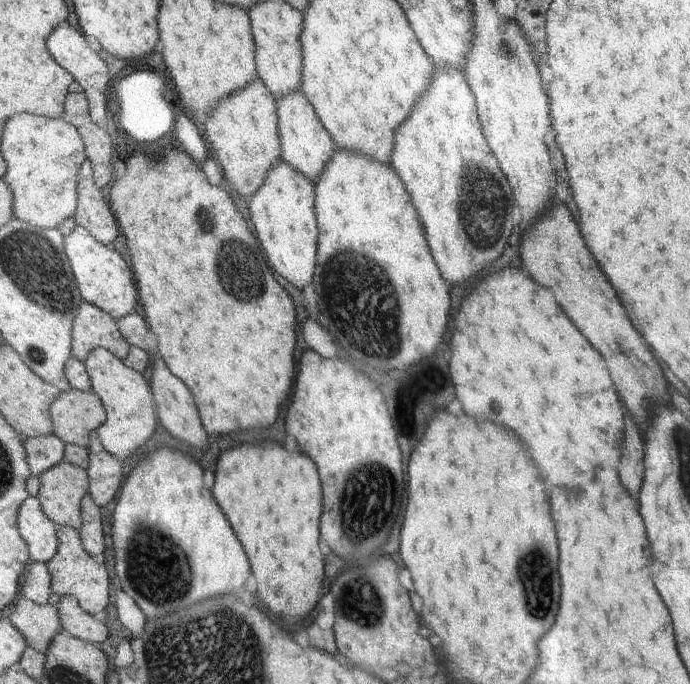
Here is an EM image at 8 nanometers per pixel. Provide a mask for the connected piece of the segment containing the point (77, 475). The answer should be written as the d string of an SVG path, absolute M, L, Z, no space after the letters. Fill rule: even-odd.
M64 460L41 476L41 498L46 514L59 528L66 525L81 530L85 523L85 496L91 492L89 470Z

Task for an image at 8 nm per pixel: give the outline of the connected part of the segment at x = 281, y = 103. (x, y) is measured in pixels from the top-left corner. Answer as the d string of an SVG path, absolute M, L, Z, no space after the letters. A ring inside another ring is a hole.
M301 87L290 91L288 95L278 97L277 102L278 126L281 134L281 160L297 169L301 175L316 184L326 166L326 162L336 152L336 142L330 136L325 125L321 123L313 103L305 95Z

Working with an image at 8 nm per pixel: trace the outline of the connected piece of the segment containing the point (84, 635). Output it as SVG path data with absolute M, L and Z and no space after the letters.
M64 595L58 604L61 620L64 621L64 630L75 637L99 645L108 640L114 632L108 630L108 624L97 615L90 614L82 608L81 600L77 596Z

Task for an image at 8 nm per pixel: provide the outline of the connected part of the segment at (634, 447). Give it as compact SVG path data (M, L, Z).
M630 415L630 432L626 432L626 456L622 456L622 484L630 488L630 494L634 500L638 498L638 490L642 486L642 476L645 471L644 466L644 440L642 440L641 430L637 422Z

